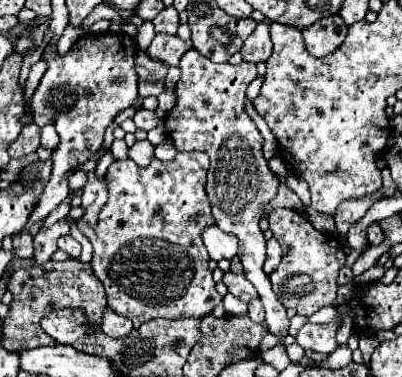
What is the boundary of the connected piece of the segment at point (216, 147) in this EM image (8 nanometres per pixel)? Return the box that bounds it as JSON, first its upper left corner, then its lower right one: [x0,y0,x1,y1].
[165,49,289,345]

